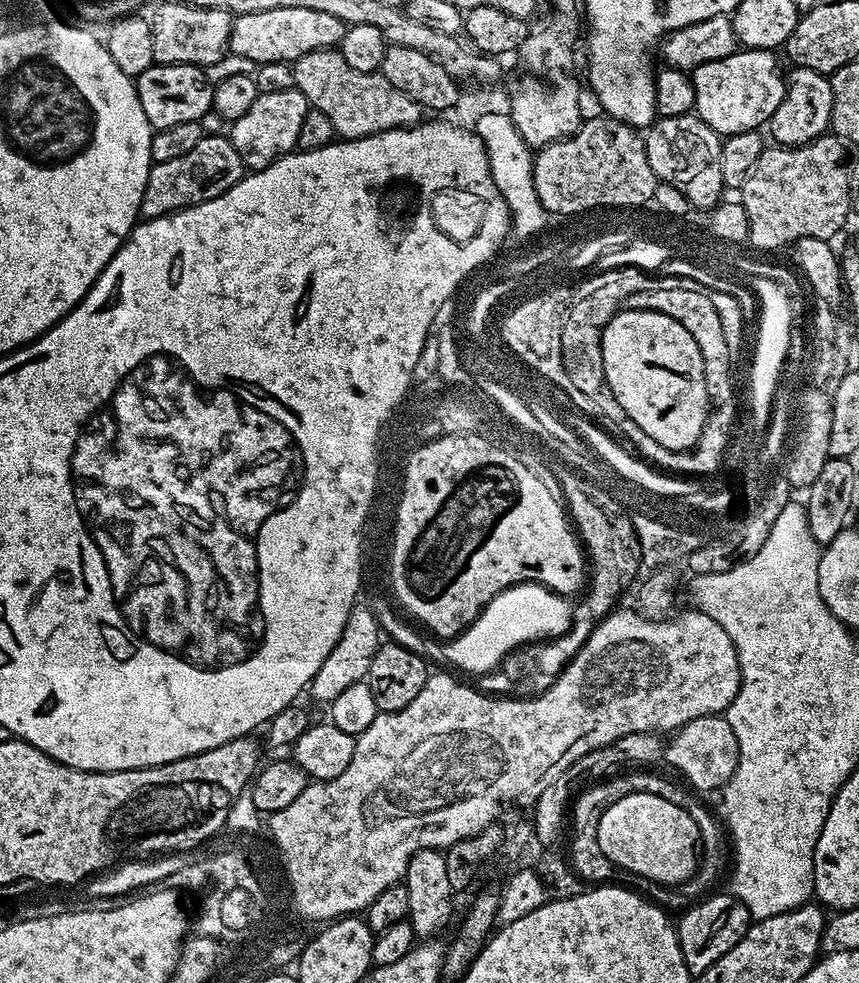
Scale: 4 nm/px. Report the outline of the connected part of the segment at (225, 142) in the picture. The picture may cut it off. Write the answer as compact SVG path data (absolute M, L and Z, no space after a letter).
M205 134L194 150L161 164L153 163L146 190L140 193L139 215L149 220L157 220L159 216L181 212L194 204L205 204L207 200L226 194L226 190L244 179L245 175L244 163L238 150L234 150L231 139L227 135Z

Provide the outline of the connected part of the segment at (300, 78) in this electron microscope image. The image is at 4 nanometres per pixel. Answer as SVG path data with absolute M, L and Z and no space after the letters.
M319 48L310 54L302 54L292 64L292 82L294 87L307 98L311 107L322 110L322 114L326 114L326 118L334 122L334 130L340 140L357 140L386 130L411 128L422 120L422 109L418 102L414 102L414 98L390 86L390 82L379 72L353 70L336 48Z

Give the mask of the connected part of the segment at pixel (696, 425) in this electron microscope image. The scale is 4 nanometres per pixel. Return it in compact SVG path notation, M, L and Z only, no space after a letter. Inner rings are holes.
M641 308L617 311L600 335L606 382L626 410L654 442L670 451L693 447L707 422L710 403L704 377L702 350L682 326L661 312Z

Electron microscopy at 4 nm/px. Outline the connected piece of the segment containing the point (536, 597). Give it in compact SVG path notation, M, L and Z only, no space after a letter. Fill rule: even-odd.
M518 584L515 588L508 588L484 607L480 617L469 628L443 645L443 659L457 664L464 672L499 669L508 653L533 642L560 637L568 631L573 621L573 605L568 603L565 597L549 592L540 584Z

